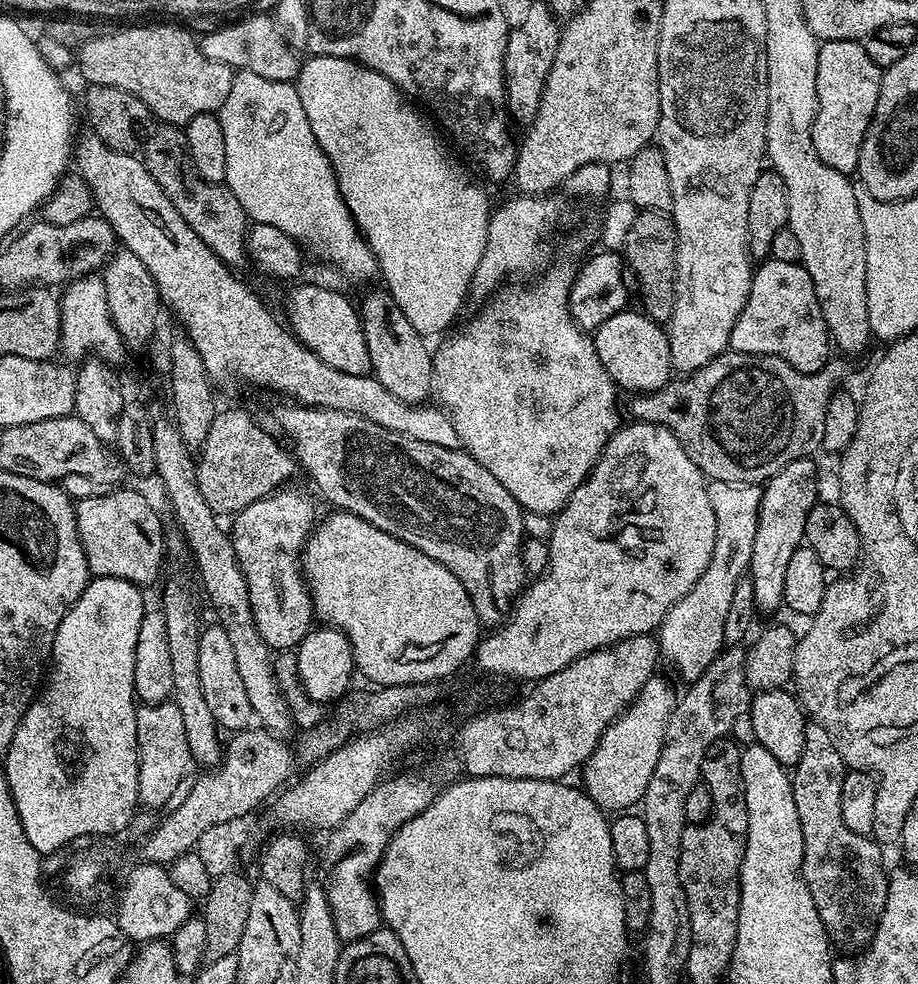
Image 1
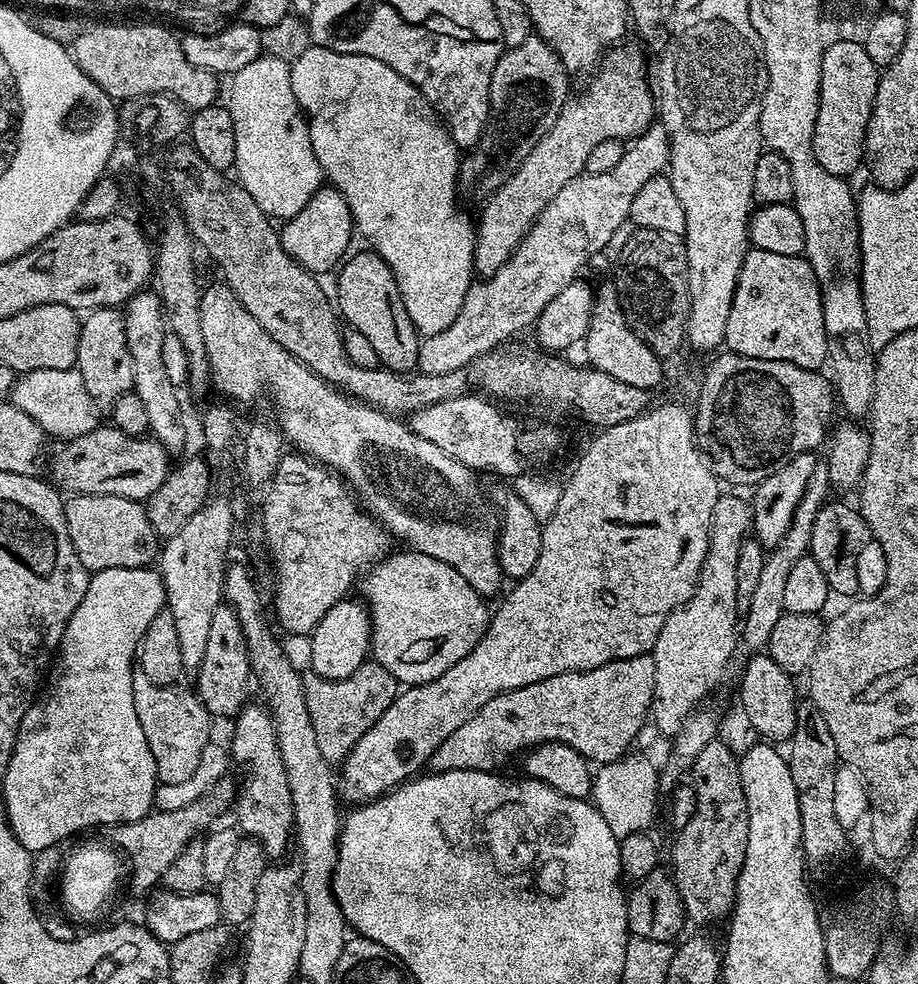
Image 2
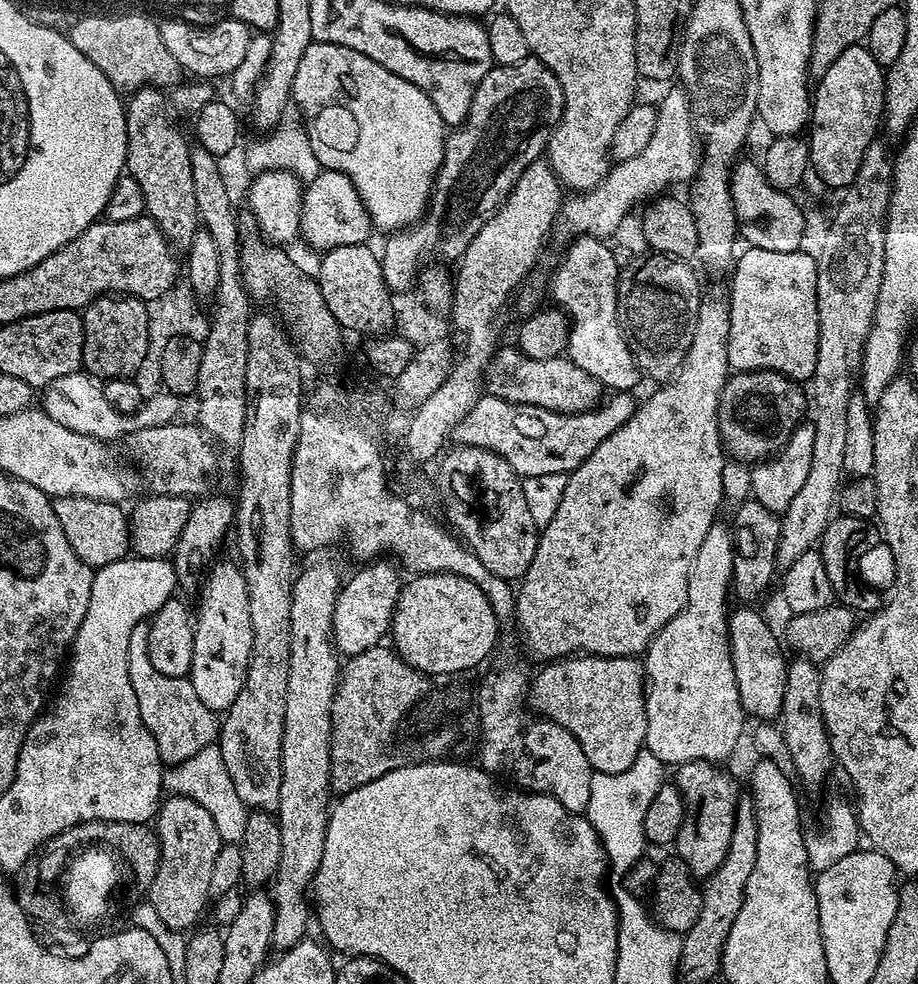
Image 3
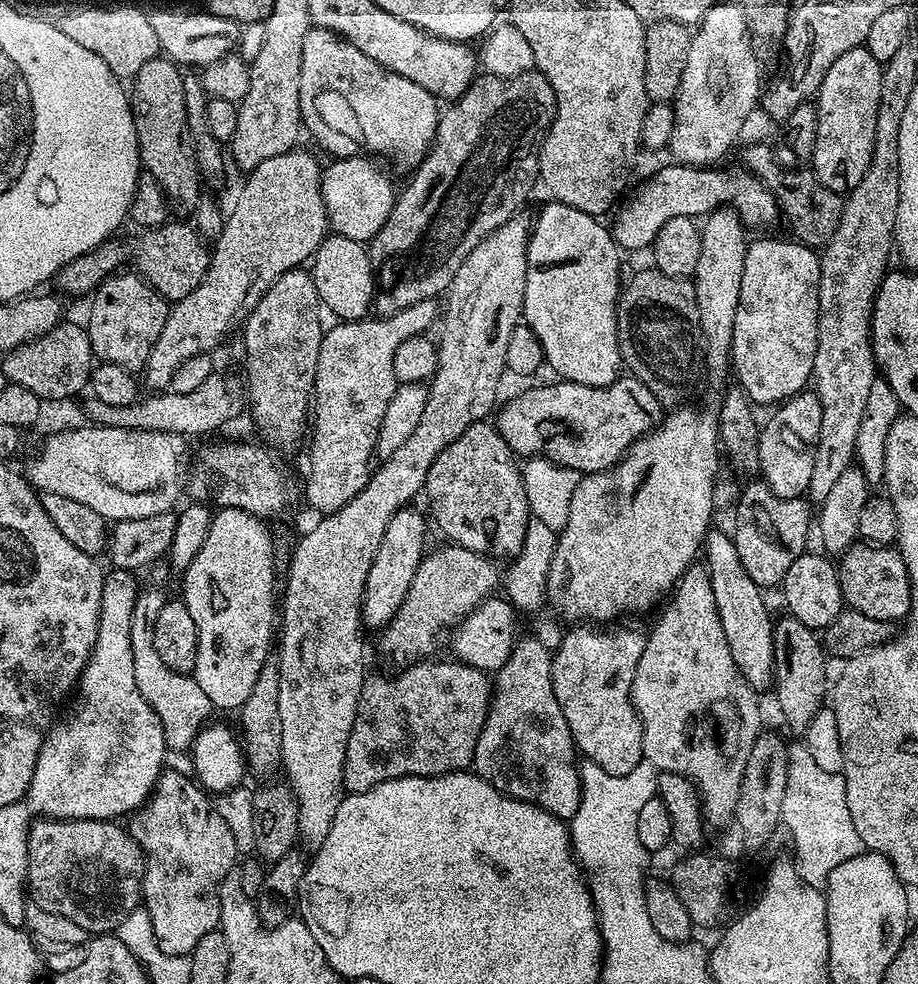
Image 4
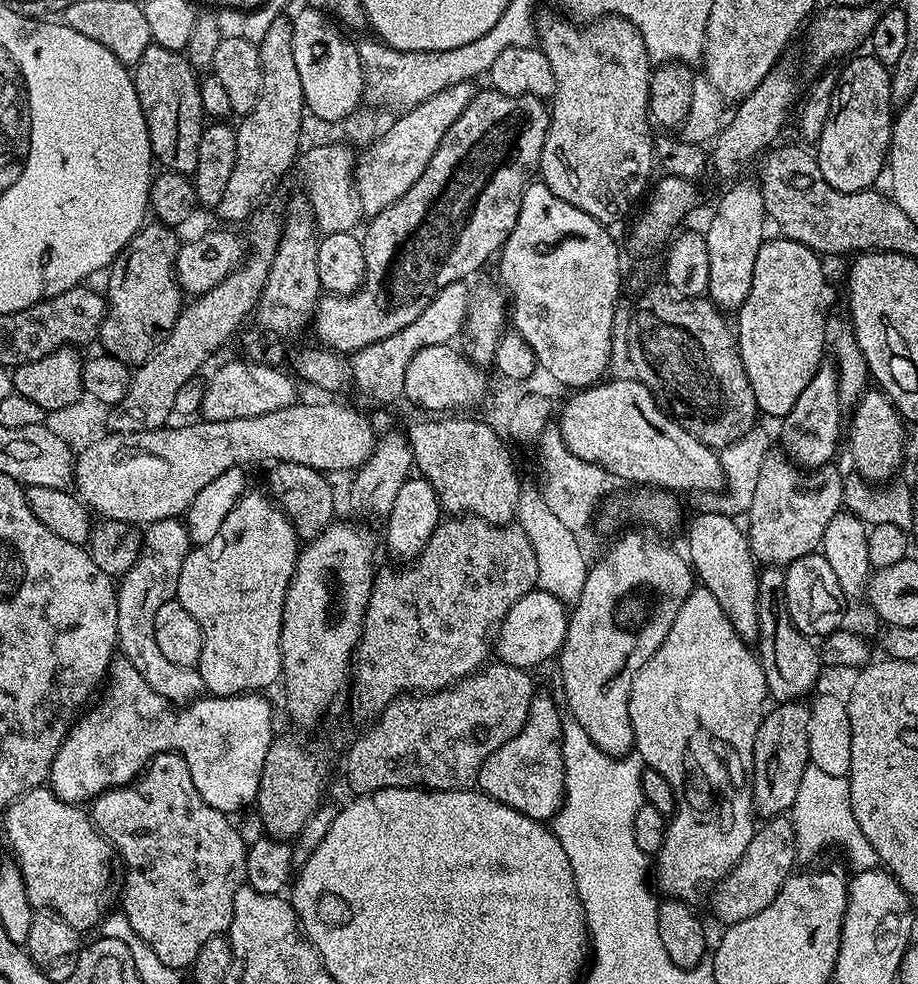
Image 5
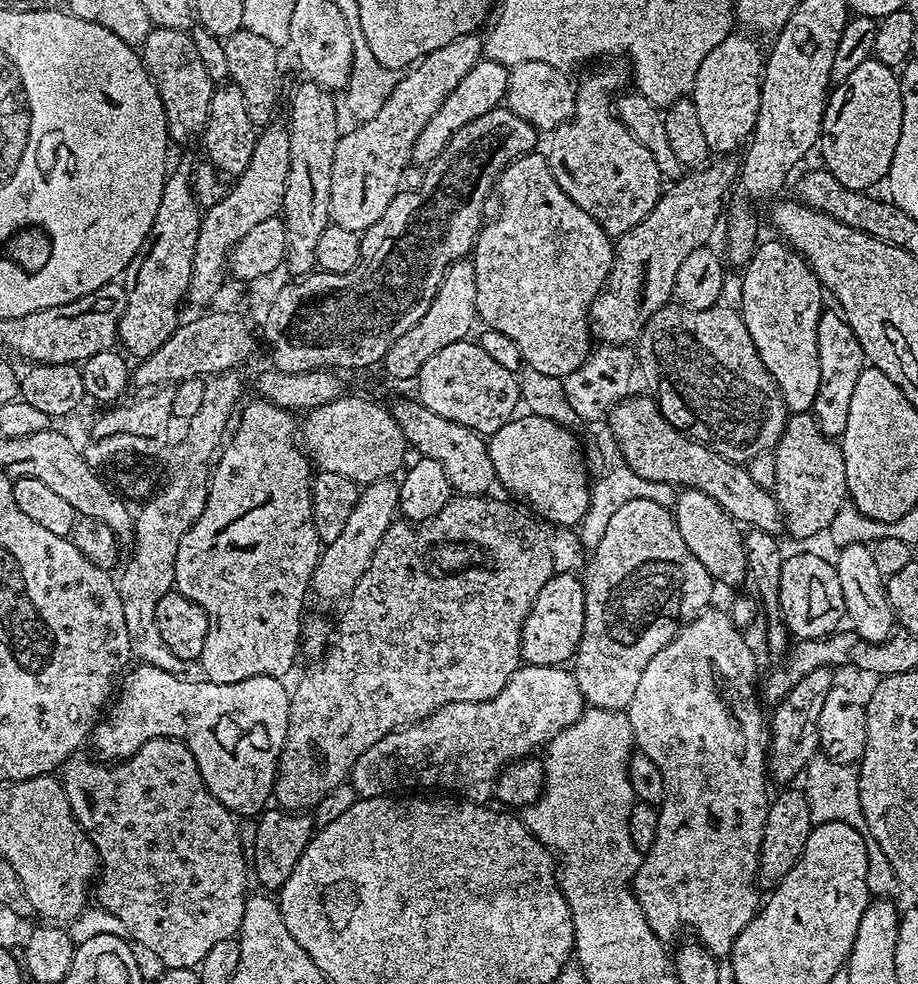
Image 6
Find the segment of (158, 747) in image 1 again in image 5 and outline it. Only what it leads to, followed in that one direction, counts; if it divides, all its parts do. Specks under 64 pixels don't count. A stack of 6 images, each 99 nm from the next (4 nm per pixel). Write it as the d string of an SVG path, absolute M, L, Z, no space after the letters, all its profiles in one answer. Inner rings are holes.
M183 519L159 520L147 525L142 532L142 543L134 566L119 577L116 590L118 602L118 630L116 643L119 651L130 662L134 662L134 670L150 682L150 686L162 698L171 700L173 705L184 706L205 695L199 667L187 668L177 666L162 654L158 642L154 638L154 614L158 614L161 606L176 599L178 578L182 574L182 562L186 562L190 551L188 526Z

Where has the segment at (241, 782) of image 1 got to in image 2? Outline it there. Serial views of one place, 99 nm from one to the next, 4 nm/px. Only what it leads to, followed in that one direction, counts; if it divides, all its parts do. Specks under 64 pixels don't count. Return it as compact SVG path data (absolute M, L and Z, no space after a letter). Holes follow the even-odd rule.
M223 778L218 781L207 795L190 802L189 805L182 806L181 809L169 812L153 810L141 820L112 825L111 837L115 841L124 842L124 848L128 848L128 852L132 852L132 856L136 856L136 876L140 876L140 888L151 893L163 881L166 870L172 865L174 858L178 858L178 854L188 844L193 843L197 837L207 833L213 827L212 819L227 804L229 807L233 803L234 784L232 788L229 780Z

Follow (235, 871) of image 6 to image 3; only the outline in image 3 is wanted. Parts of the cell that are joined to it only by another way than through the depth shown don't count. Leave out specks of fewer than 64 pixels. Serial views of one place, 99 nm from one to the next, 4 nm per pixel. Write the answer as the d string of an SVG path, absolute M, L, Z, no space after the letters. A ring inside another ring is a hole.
M169 795L167 799L165 804L163 801L159 805L154 817L154 831L160 840L160 861L154 874L154 882L148 888L146 900L154 906L154 910L158 910L167 928L192 930L201 923L200 915L213 895L210 877L222 841L218 828L205 807L192 798L180 795Z

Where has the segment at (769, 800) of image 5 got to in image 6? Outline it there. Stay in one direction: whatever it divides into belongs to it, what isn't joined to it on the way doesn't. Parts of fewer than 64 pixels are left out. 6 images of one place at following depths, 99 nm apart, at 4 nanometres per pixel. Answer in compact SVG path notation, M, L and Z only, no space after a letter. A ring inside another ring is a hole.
M819 668L818 670L810 670L810 674L806 674L806 678L802 678L802 682L798 682L798 686L794 686L794 690L786 696L782 701L775 705L776 708L770 712L770 735L766 740L766 772L773 781L774 779L780 783L780 786L788 786L793 783L792 780L796 775L798 777L805 771L805 768L813 760L817 759L818 753L821 751L818 734L818 718L825 705L826 694L828 694L834 685L833 669Z

